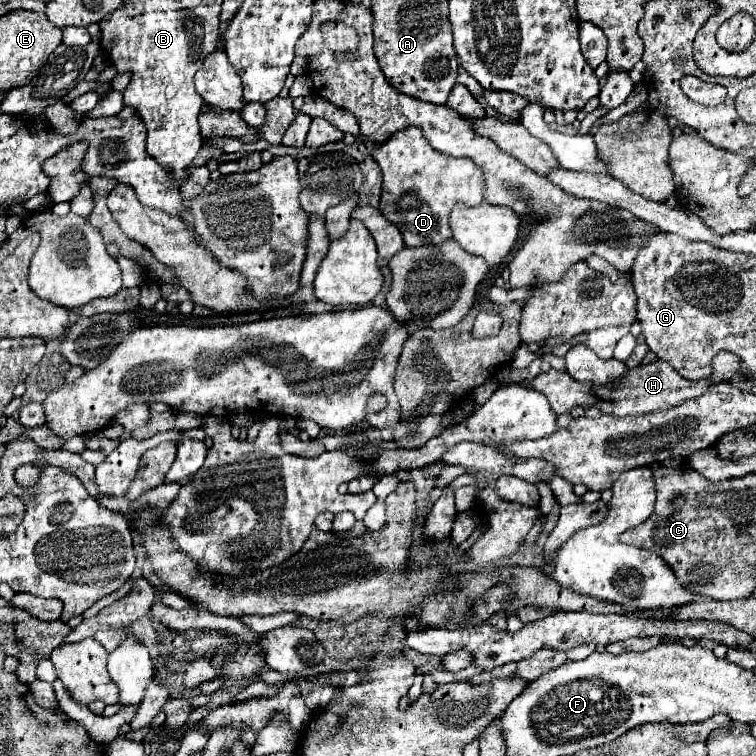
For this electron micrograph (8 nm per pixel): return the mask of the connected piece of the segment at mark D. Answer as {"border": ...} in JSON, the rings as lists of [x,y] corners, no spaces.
{"border":[[[408,127],[394,133],[388,141],[378,143],[372,153],[374,161],[380,165],[384,183],[380,211],[394,223],[408,247],[442,243],[452,237],[448,227],[448,215],[454,203],[462,201],[470,207],[482,203],[484,177],[478,165],[470,159],[454,159],[450,155],[434,151],[422,137],[418,127]]]}

